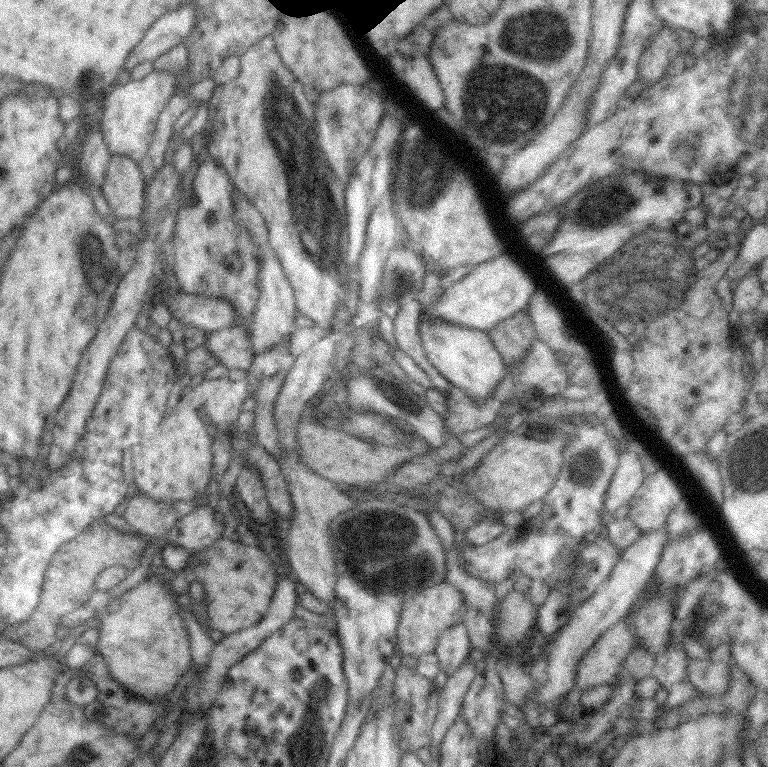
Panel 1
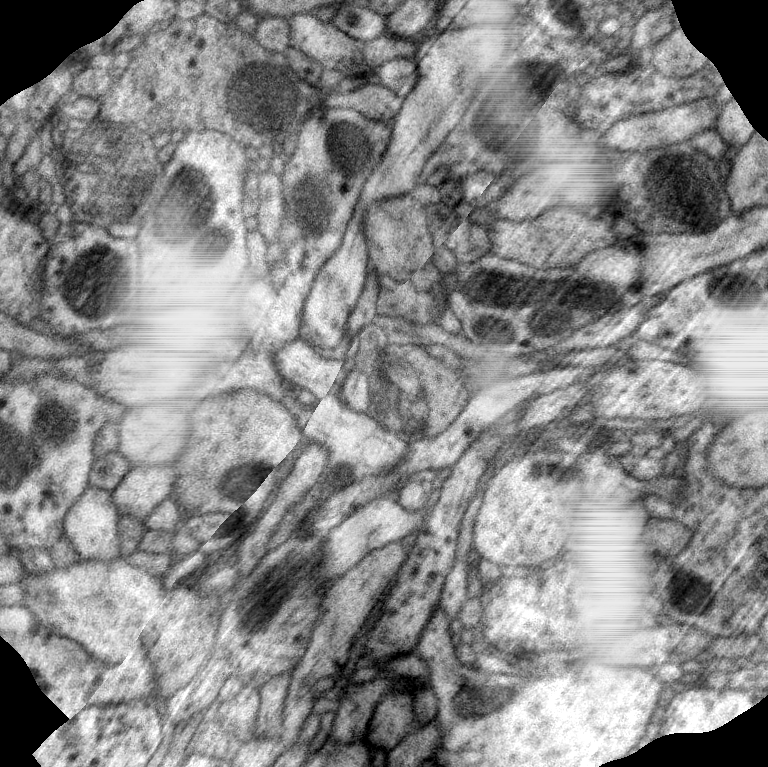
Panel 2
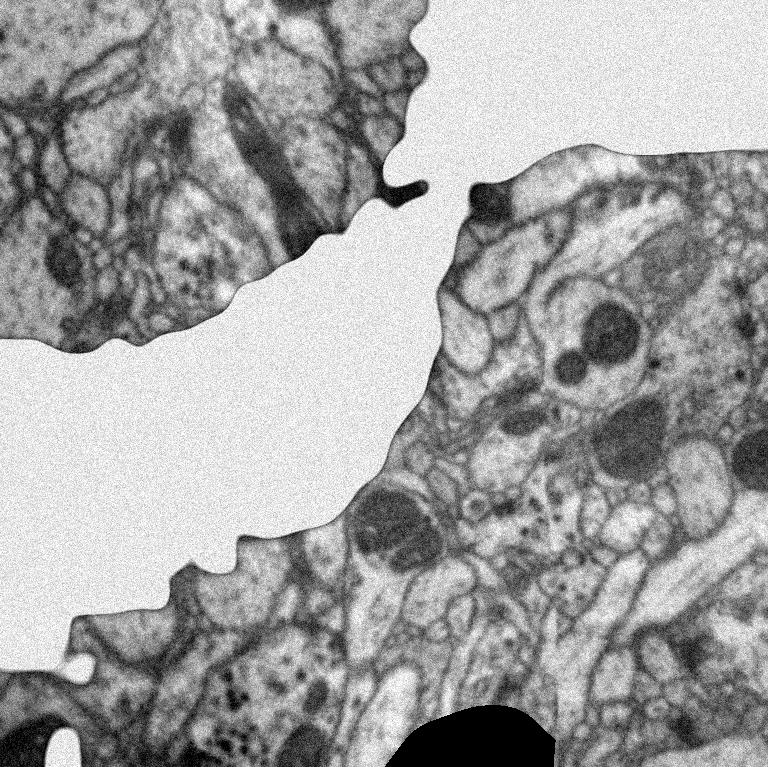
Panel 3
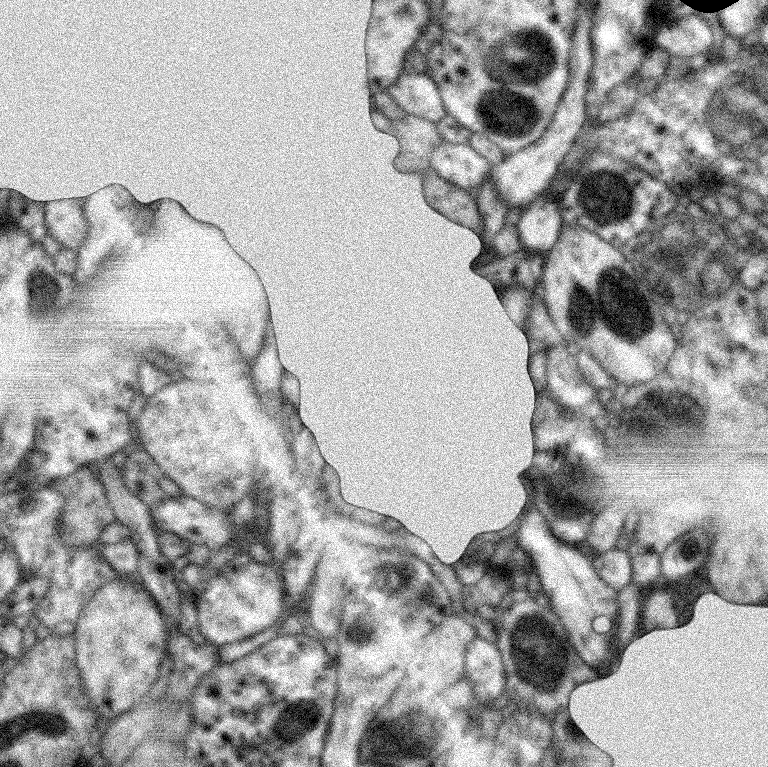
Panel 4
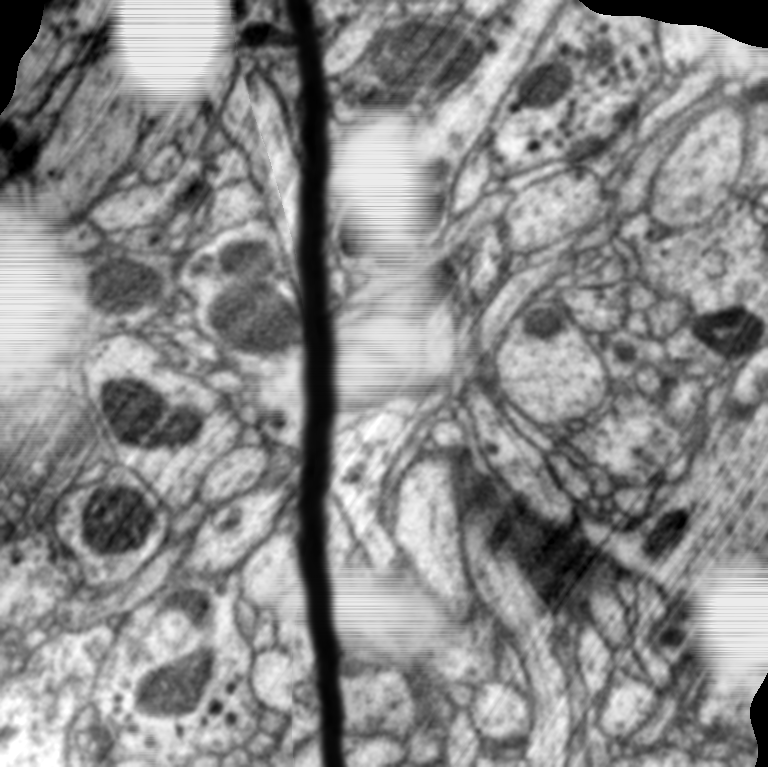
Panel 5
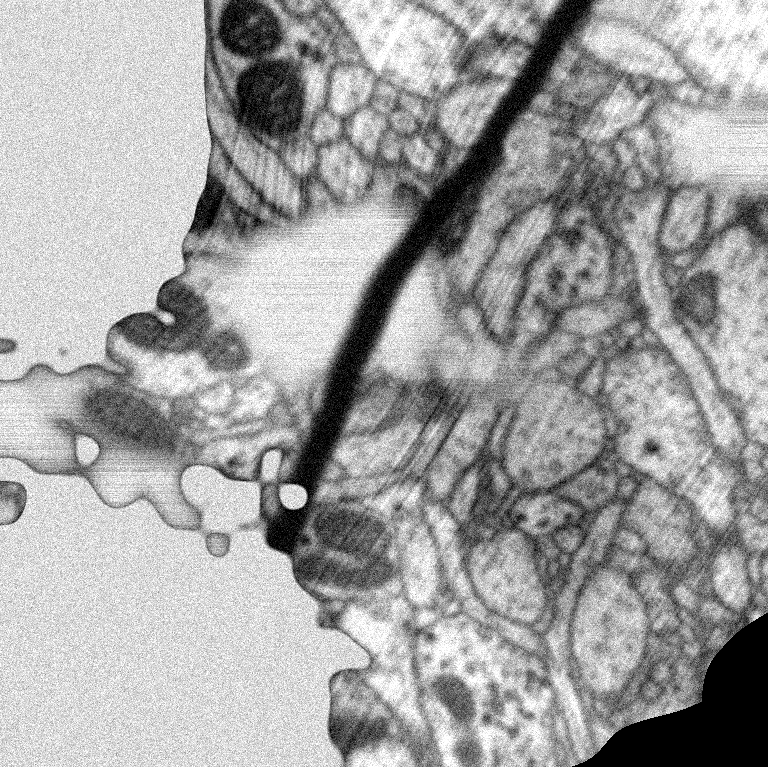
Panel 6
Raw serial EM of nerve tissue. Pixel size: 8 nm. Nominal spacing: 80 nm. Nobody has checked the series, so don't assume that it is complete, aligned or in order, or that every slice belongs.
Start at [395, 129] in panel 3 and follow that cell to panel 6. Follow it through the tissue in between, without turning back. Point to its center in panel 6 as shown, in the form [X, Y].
[416, 152]

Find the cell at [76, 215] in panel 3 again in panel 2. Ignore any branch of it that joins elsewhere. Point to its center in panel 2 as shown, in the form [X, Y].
[393, 716]

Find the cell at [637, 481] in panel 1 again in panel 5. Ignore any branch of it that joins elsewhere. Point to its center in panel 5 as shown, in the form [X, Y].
[234, 204]

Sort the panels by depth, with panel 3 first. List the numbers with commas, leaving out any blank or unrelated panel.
3, 1, 6, 4, 2, 5

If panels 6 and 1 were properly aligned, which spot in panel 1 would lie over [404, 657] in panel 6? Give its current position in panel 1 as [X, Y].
[348, 659]

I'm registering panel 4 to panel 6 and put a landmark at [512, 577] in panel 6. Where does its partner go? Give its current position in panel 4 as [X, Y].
[235, 595]

